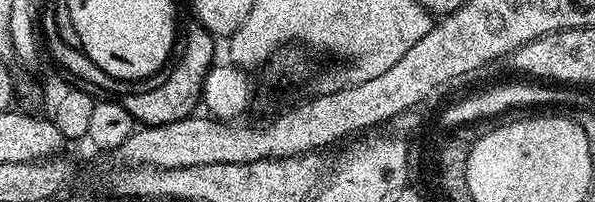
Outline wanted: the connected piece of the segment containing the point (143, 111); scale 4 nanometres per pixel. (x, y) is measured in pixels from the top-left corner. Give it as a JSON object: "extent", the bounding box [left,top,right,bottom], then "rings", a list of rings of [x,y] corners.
{"extent":[122,23,217,127],"rings":[[[191,23],[187,29],[187,34],[184,37],[182,34],[181,37],[183,54],[180,55],[179,62],[175,66],[172,64],[166,70],[166,73],[168,72],[167,78],[160,85],[152,84],[145,91],[130,93],[122,97],[125,111],[129,111],[129,115],[133,115],[135,122],[143,127],[177,123],[181,119],[192,116],[198,110],[195,108],[200,108],[205,79],[209,75],[212,65],[216,64],[217,61],[215,44],[217,44],[217,38],[214,33],[208,31],[201,24]]]}

